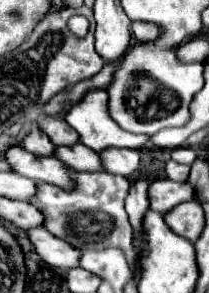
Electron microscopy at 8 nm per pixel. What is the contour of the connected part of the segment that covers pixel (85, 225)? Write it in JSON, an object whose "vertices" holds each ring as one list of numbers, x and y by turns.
{"vertices":[[69,167,69,177,75,183,71,191,57,185,37,183,37,193,29,199,29,203,43,213,45,219,41,227,45,227,59,239,65,239,79,251,119,247,125,253,131,271,135,273,137,259,133,249,133,227,125,215,125,195,129,191,129,179,97,171,75,171,73,167]]}

